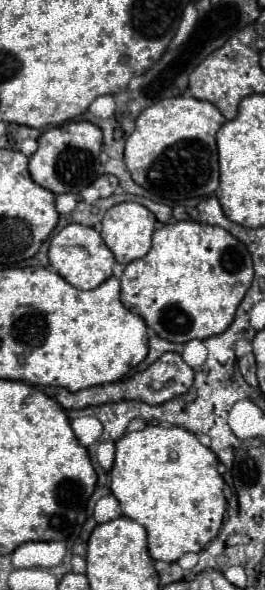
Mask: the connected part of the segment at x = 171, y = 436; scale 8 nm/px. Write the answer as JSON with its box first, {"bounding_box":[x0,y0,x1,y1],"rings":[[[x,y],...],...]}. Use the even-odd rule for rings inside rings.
{"bounding_box":[109,425,227,563],"rings":[[[151,425],[141,431],[125,433],[115,443],[115,463],[109,471],[110,491],[117,497],[125,517],[141,523],[147,529],[147,549],[153,559],[173,563],[183,553],[199,553],[221,529],[227,500],[223,495],[222,475],[217,471],[217,457],[211,449],[203,447],[199,439],[183,427]]]}

